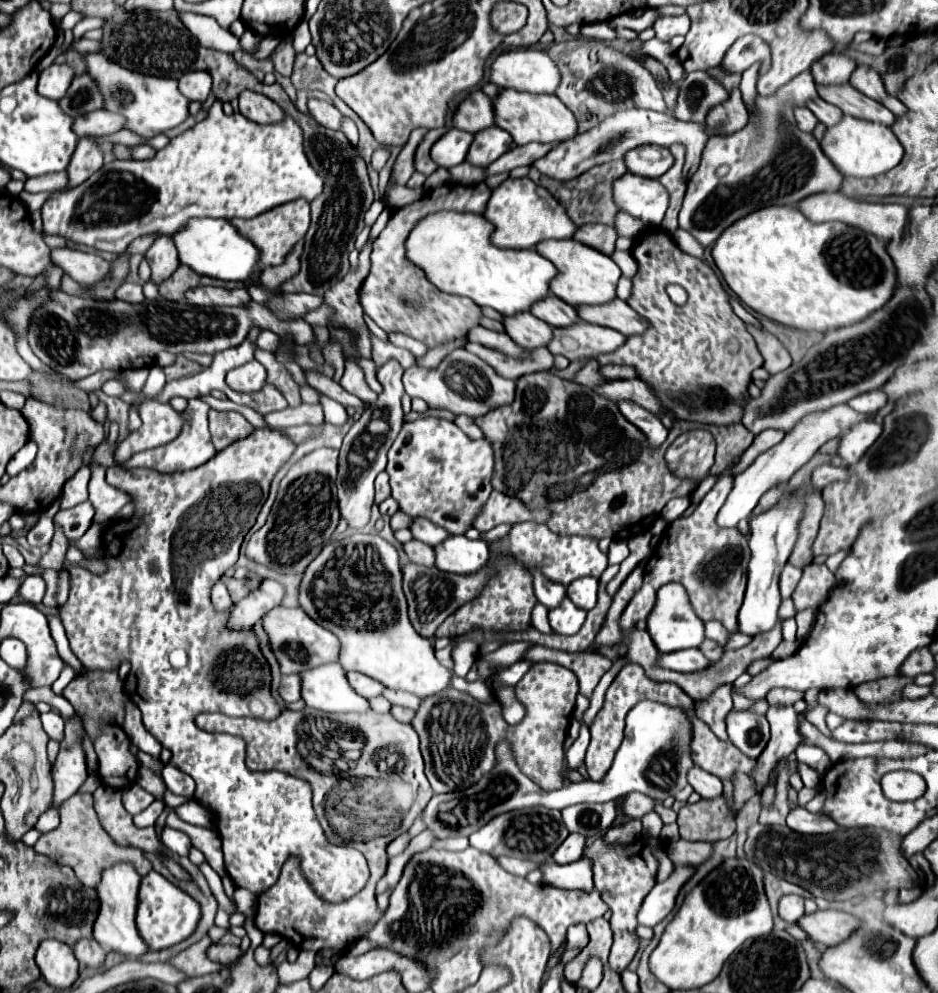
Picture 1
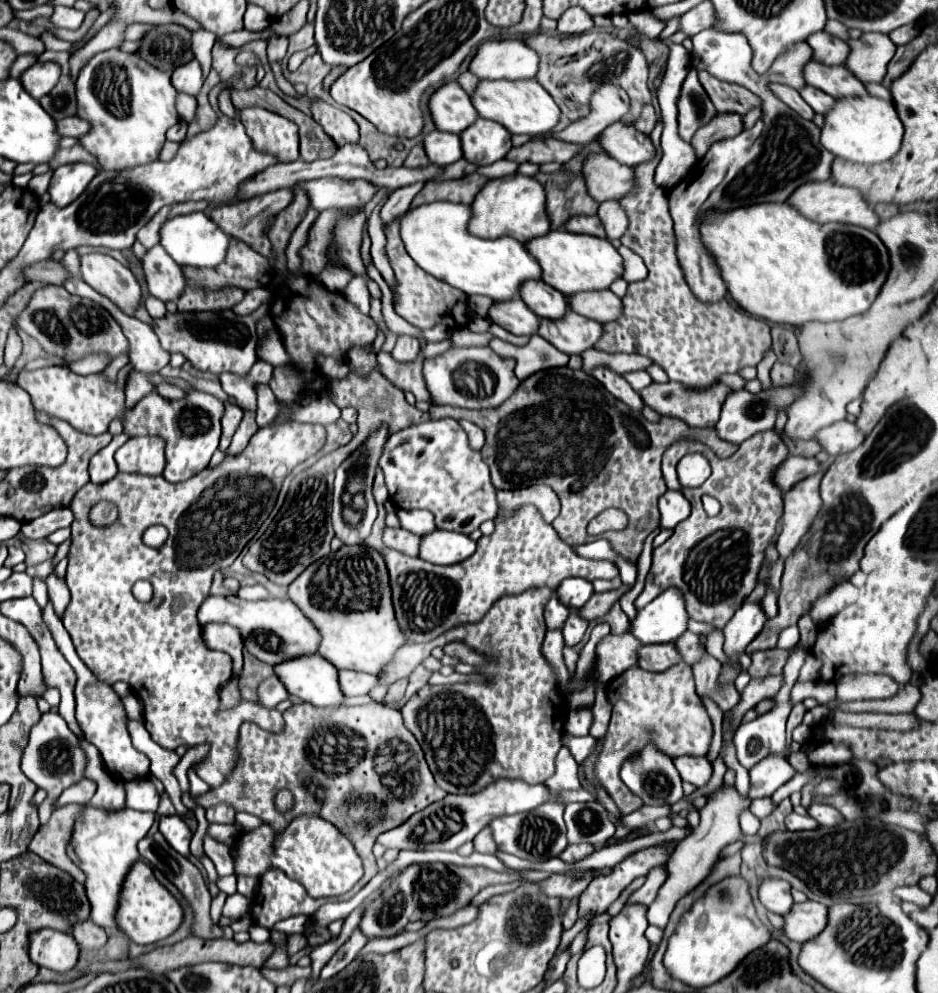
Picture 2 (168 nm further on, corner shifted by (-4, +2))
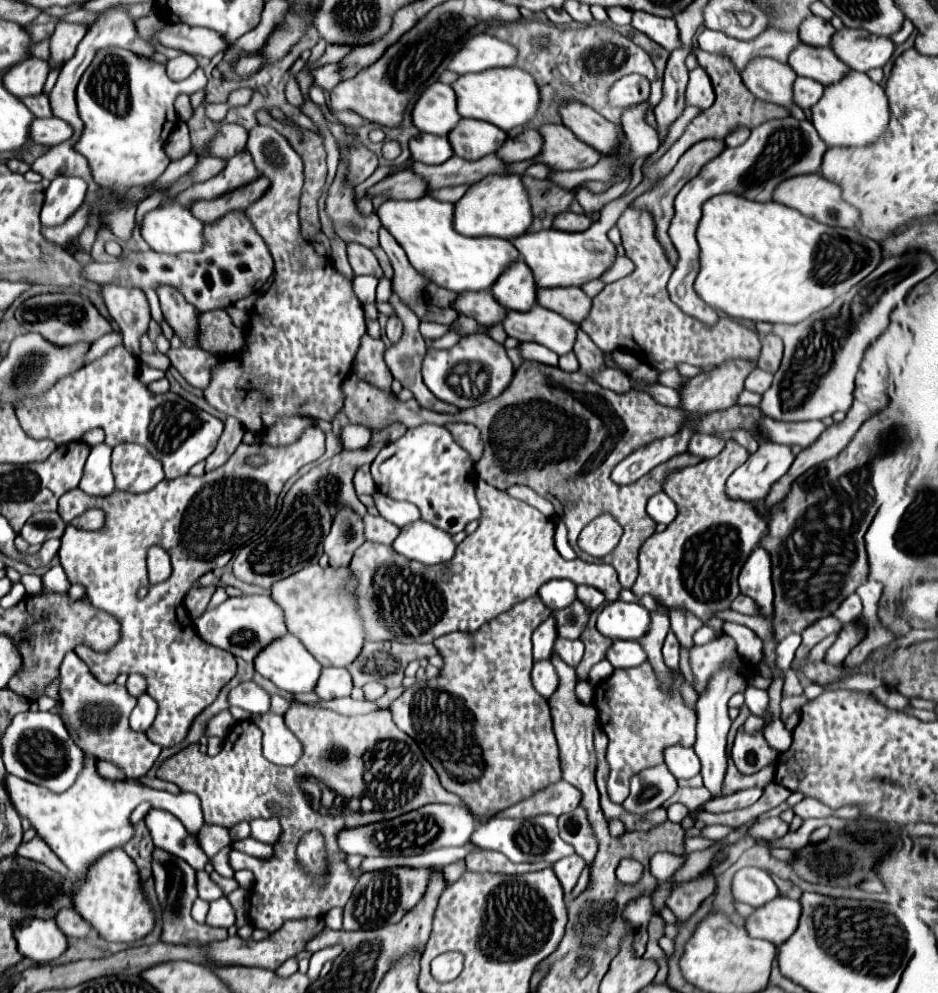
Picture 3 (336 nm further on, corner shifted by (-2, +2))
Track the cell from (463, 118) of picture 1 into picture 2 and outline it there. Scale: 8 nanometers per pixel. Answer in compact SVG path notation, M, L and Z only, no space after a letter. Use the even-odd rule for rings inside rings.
M455 80L447 82L431 96L429 110L437 130L453 134L461 134L479 118L469 94Z

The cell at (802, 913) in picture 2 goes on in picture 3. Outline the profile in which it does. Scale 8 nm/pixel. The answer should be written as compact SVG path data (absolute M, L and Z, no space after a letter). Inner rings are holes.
M777 896L775 900L755 908L755 912L745 918L745 930L751 938L763 938L775 946L783 944L787 936L793 934L799 920L799 900L789 900Z

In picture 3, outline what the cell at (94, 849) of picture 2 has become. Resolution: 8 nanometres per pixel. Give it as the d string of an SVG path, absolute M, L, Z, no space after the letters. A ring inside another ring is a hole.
M85 756L85 766L79 772L75 784L61 794L55 794L47 788L41 788L11 774L3 776L3 784L17 814L31 822L35 834L41 836L41 840L45 840L45 844L49 844L49 848L59 856L59 860L69 868L69 876L75 884L81 884L81 876L87 872L93 860L131 840L133 826L129 822L129 816L133 808L137 808L141 802L160 804L160 809L181 818L189 834L197 834L203 826L203 814L197 794L171 794L165 790L153 790L143 784L137 784L137 780L133 778L107 780L99 776L95 756Z

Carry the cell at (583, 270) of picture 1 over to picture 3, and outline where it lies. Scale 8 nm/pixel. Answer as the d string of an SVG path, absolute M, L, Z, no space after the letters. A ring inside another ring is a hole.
M643 180L629 196L617 198L609 202L599 220L585 232L559 232L559 230L541 230L533 234L521 234L513 242L513 246L519 250L525 264L531 268L535 284L539 288L555 288L555 286L581 286L587 280L599 278L615 260L617 252L613 242L607 238L607 232L615 226L621 212L629 206L631 200L635 200L639 194L643 194L647 188L651 188L657 180Z

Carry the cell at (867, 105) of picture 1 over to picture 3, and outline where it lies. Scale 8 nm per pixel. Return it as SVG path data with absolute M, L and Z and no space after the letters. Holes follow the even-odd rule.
M803 42L797 44L789 54L789 64L797 76L817 80L823 86L841 80L841 76L845 76L849 70L831 48L813 48Z

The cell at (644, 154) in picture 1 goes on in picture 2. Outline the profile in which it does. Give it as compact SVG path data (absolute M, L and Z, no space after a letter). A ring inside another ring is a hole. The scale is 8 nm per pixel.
M615 122L615 124L607 126L601 132L601 136L603 136L601 148L625 166L635 168L639 164L655 160L655 156L657 156L657 150L655 150L651 138L633 126Z

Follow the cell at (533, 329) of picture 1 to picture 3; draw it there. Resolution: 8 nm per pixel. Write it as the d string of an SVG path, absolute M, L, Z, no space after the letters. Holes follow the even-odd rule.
M489 290L457 294L453 300L453 310L477 320L479 324L499 324L507 314L507 310L497 304L497 300L493 300Z

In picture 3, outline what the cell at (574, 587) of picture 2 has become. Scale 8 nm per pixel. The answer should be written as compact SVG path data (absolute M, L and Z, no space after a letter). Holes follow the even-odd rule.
M549 580L539 588L537 596L549 610L559 610L559 608L567 608L571 602L575 602L575 598L577 598L575 590L577 590L577 586L569 580Z

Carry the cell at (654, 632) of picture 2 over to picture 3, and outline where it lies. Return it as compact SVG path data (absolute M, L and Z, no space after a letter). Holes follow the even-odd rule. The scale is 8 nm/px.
M615 600L599 612L595 626L611 640L637 640L649 630L649 610Z

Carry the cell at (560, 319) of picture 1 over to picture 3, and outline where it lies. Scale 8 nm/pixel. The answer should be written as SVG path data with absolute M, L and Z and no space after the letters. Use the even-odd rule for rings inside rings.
M523 260L509 264L491 286L493 298L503 308L519 310L519 312L525 312L535 304L535 290L537 286L531 268Z

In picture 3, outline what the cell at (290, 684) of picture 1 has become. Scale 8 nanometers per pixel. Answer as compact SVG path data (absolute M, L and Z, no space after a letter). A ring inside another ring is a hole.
M241 682L233 690L229 690L227 702L229 706L239 706L251 714L265 714L269 712L271 696L267 690L263 690L255 682Z

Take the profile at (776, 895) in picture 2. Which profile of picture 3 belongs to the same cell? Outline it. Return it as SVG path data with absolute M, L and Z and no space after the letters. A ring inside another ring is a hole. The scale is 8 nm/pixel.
M741 868L733 876L731 884L733 898L737 902L745 902L749 906L761 906L767 900L779 896L779 888L771 880L771 876L761 868Z

